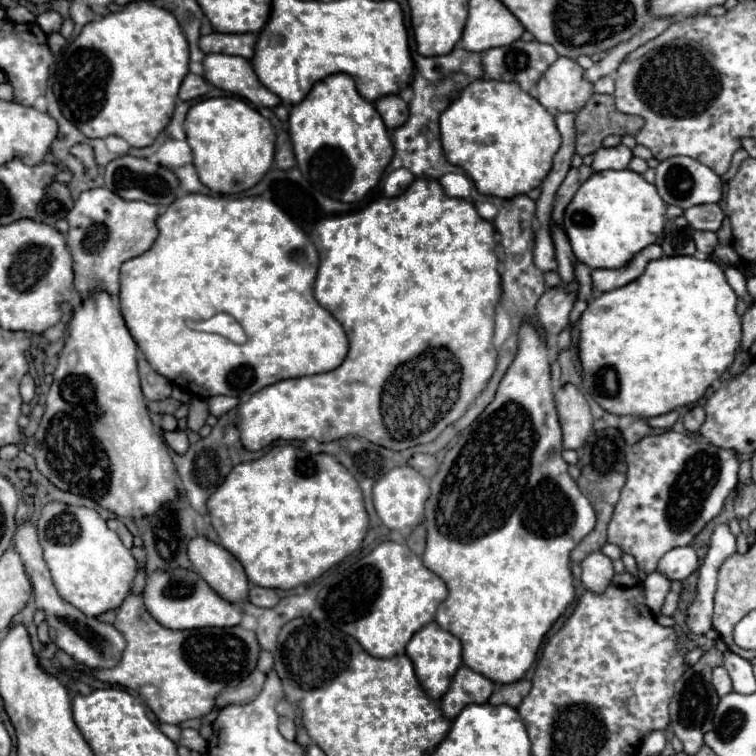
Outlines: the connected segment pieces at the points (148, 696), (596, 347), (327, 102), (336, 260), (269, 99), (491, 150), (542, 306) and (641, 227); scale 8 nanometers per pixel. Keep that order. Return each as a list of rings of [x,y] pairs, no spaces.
[[[131,593],[123,605],[117,609],[115,629],[119,629],[127,641],[127,647],[123,651],[123,659],[115,669],[89,669],[99,681],[107,683],[119,683],[135,693],[139,693],[141,699],[153,709],[157,719],[161,723],[181,725],[187,719],[201,719],[215,707],[215,697],[227,689],[237,687],[251,671],[257,669],[259,661],[259,643],[253,631],[247,631],[243,627],[231,627],[231,629],[191,629],[191,631],[171,631],[157,623],[151,613],[147,611],[143,603],[141,593]]]
[[[685,255],[661,257],[661,259],[651,261],[639,279],[631,281],[629,285],[601,293],[595,299],[591,299],[587,309],[583,311],[583,315],[579,319],[579,345],[577,347],[579,347],[581,369],[583,369],[583,381],[585,381],[585,387],[589,389],[589,395],[605,411],[609,411],[613,415],[633,415],[633,417],[641,417],[641,419],[665,415],[677,407],[697,403],[705,395],[705,391],[729,369],[729,365],[733,363],[733,359],[737,355],[739,341],[741,341],[741,317],[737,315],[735,305],[737,305],[737,295],[731,289],[731,285],[727,283],[723,269],[715,261],[709,261],[709,259],[701,261],[697,257],[685,257]]]
[[[335,73],[311,89],[311,93],[289,115],[289,133],[303,177],[323,195],[343,203],[361,201],[377,187],[393,157],[393,143],[375,105],[365,101],[351,75]]]
[[[419,177],[415,179],[407,193],[399,197],[381,197],[367,207],[359,211],[351,211],[345,215],[329,215],[323,217],[311,231],[311,241],[319,251],[321,263],[319,263],[319,273],[317,273],[314,283],[314,297],[333,313],[333,317],[343,325],[347,337],[349,337],[349,355],[347,359],[333,371],[321,373],[321,375],[311,375],[311,377],[297,377],[297,379],[285,379],[279,383],[273,383],[261,391],[257,391],[247,403],[241,403],[235,409],[235,427],[239,429],[241,435],[241,445],[247,451],[261,451],[263,447],[271,445],[277,439],[285,441],[305,441],[309,437],[317,441],[339,441],[347,435],[363,437],[371,443],[383,445],[385,449],[391,451],[403,451],[415,445],[431,443],[439,437],[439,433],[455,423],[475,401],[475,397],[485,389],[487,381],[491,379],[497,363],[497,349],[493,347],[493,317],[495,317],[495,307],[501,297],[501,279],[497,273],[497,241],[495,241],[495,227],[479,217],[477,209],[473,203],[447,197],[443,193],[443,187],[435,179],[425,179]]]
[[[215,53],[215,55],[207,55],[203,59],[203,67],[205,67],[203,77],[211,85],[225,89],[233,95],[239,95],[239,97],[251,101],[255,107],[261,107],[261,105],[277,107],[281,103],[281,99],[273,91],[269,91],[267,87],[261,85],[251,63],[243,57]]]
[[[475,81],[441,117],[441,143],[449,163],[459,165],[483,195],[511,199],[539,187],[553,165],[561,135],[549,111],[515,83]]]
[[[563,283],[547,289],[537,303],[537,319],[547,333],[561,333],[569,323],[569,313],[579,297],[579,283]]]
[[[623,171],[593,173],[565,209],[563,227],[575,257],[591,269],[617,269],[635,253],[655,243],[665,229],[665,203],[643,175]]]

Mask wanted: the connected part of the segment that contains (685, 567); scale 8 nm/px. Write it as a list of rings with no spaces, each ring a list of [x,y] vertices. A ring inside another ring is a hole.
[[[677,547],[669,551],[657,565],[657,571],[665,573],[669,579],[687,579],[693,571],[699,569],[699,555],[693,547]]]

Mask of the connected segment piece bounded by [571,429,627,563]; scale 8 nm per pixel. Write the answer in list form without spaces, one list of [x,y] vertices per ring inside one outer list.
[[[603,429],[603,431],[595,431],[585,449],[583,449],[583,457],[585,463],[583,463],[583,469],[581,469],[581,475],[577,479],[577,485],[579,489],[587,495],[587,499],[591,501],[595,513],[597,513],[597,525],[595,529],[571,551],[571,561],[573,563],[581,563],[589,553],[595,553],[599,551],[605,543],[607,543],[607,525],[613,517],[613,511],[615,511],[615,505],[619,501],[619,491],[623,489],[625,485],[625,471],[627,471],[627,463],[625,463],[625,449],[627,449],[627,443],[621,435],[619,429]]]

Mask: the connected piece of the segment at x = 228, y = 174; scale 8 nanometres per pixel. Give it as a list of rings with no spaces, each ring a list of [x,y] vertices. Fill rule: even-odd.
[[[235,97],[204,98],[191,105],[185,119],[187,143],[193,149],[191,163],[213,193],[239,195],[257,185],[273,163],[275,131],[271,123],[245,100]]]

